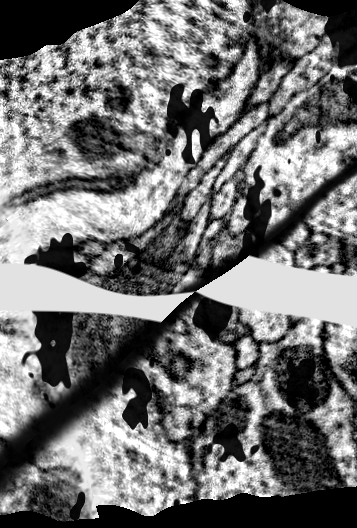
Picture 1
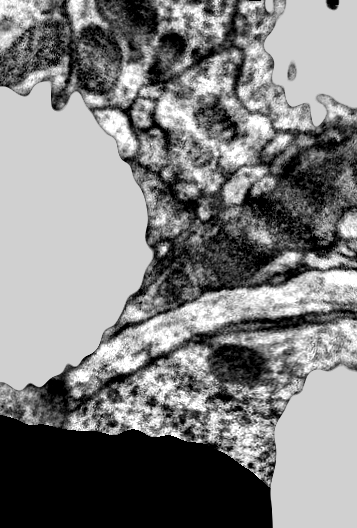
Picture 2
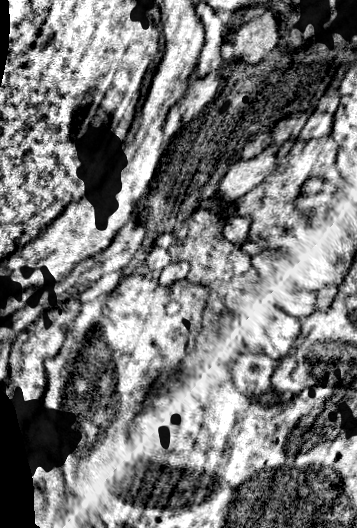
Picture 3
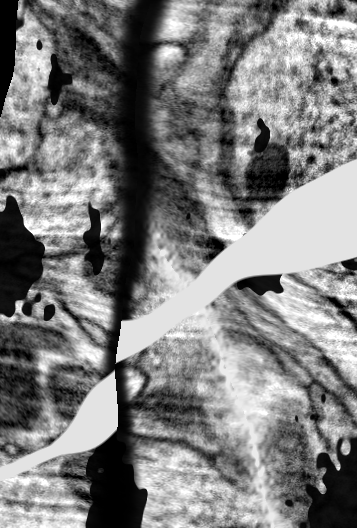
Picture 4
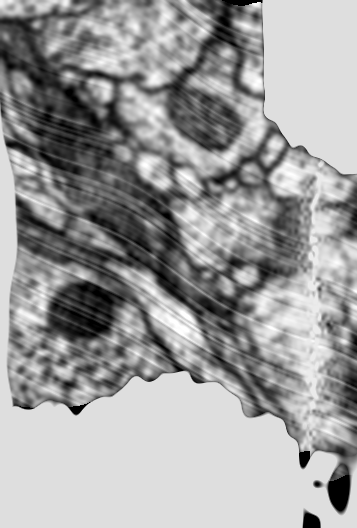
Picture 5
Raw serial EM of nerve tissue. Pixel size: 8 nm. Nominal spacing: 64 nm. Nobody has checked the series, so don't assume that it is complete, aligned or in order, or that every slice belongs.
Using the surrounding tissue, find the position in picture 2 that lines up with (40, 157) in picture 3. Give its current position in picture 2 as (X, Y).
(189, 403)

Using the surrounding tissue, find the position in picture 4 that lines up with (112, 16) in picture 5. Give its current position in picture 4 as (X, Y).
(40, 187)

